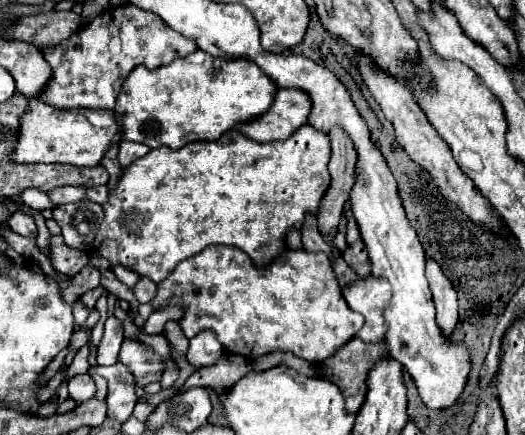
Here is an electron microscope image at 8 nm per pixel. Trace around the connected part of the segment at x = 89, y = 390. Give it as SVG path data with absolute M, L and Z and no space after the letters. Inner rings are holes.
M77 374L67 380L69 384L69 396L75 402L87 402L95 394L95 384L91 374Z

